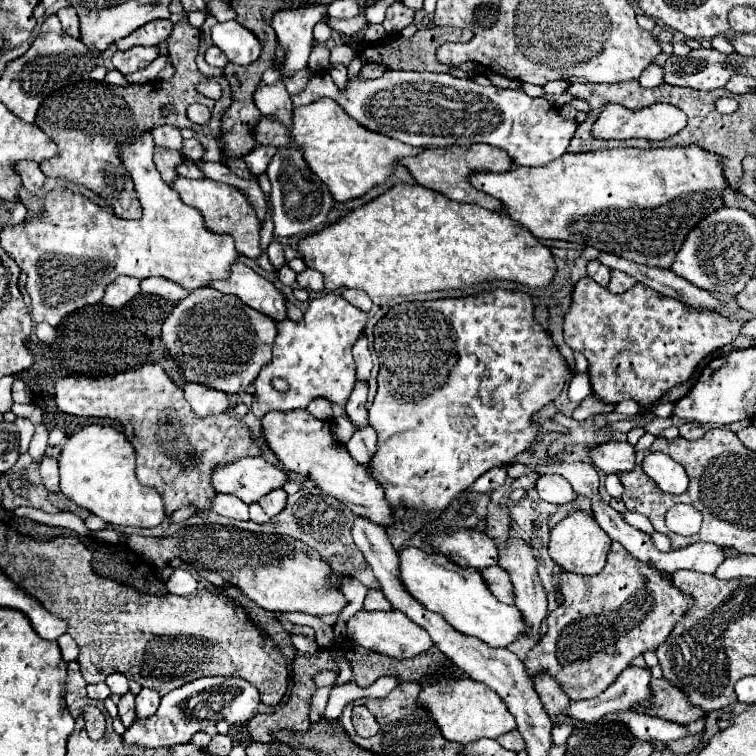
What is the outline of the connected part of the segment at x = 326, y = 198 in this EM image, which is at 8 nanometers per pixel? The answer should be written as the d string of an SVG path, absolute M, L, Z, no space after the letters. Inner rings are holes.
M280 148L280 152L274 154L270 166L268 166L268 178L272 184L270 192L270 208L272 208L272 222L274 222L274 236L288 238L294 234L314 234L318 232L328 212L334 206L334 200L324 188L320 180L310 172L308 164L304 164L304 158L300 156L298 148Z

